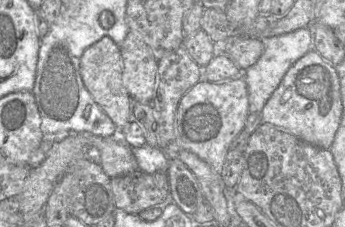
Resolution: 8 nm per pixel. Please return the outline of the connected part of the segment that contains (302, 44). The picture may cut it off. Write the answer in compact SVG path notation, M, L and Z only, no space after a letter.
M309 27L261 39L264 42L264 51L255 64L243 71L248 91L249 113L261 112L267 100L279 86L287 70L312 47L312 33Z

